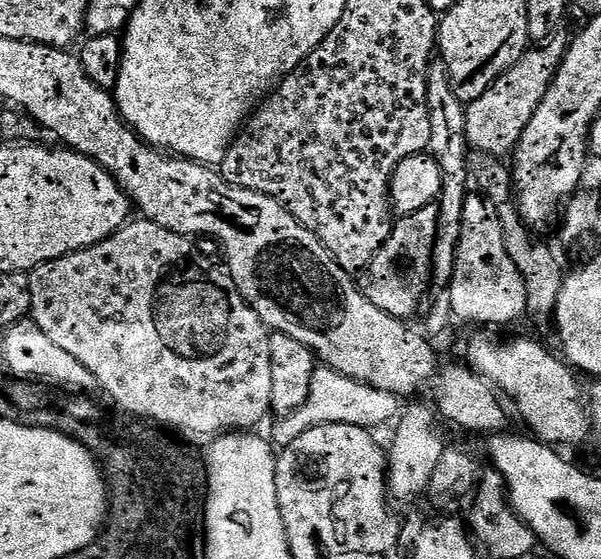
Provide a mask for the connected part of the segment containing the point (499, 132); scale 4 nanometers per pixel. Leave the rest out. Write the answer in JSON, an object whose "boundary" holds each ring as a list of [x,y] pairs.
{"boundary":[[[550,39],[544,46],[530,47],[511,70],[503,73],[482,96],[468,104],[465,109],[466,138],[470,149],[477,151],[478,148],[489,158],[505,158],[516,149],[523,138],[523,130],[527,130],[527,122],[535,118],[535,110],[539,110],[539,102],[543,102],[565,56],[566,41],[557,39]]]}

